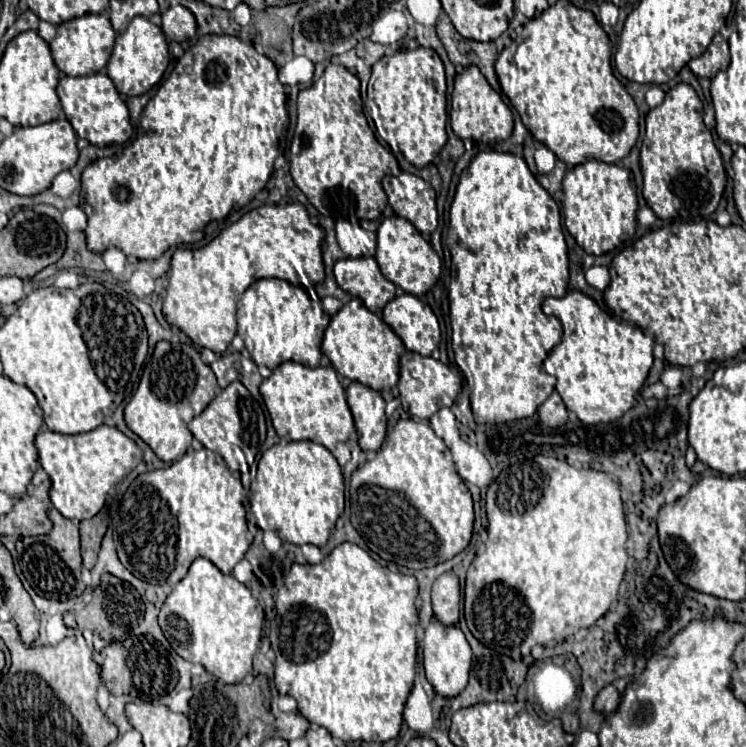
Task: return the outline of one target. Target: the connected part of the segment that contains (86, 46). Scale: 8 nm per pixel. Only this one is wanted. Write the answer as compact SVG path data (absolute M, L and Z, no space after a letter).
M84 15L84 17L76 17L70 19L66 23L58 25L58 35L56 39L50 41L50 49L52 49L52 57L54 63L60 71L64 71L66 75L94 75L98 71L104 71L112 47L114 47L114 29L110 25L108 15Z

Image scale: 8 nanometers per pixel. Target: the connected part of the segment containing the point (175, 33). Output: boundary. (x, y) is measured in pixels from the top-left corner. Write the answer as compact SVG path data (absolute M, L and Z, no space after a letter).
M174 5L162 13L162 31L168 39L182 43L196 35L196 19L186 7Z

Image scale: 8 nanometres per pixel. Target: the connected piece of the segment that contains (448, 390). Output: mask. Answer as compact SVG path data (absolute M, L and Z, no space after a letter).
M406 351L400 357L400 381L398 381L400 401L402 401L404 411L410 413L412 417L430 419L430 415L434 415L434 411L438 411L438 403L440 403L440 407L450 407L460 391L460 385L462 385L460 375L456 375L448 365L444 365L432 357L422 357L412 351Z

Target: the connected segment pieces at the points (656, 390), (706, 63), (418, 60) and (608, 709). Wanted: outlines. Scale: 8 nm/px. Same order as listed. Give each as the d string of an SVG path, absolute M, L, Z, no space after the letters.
M654 383L654 385L648 385L644 387L642 395L648 399L648 397L656 397L656 399L664 399L668 395L668 387L662 385L662 383Z
M718 33L704 55L692 59L688 67L694 71L698 77L708 77L712 79L718 71L724 71L730 65L730 53L728 53L728 41Z
M418 47L418 49L404 49L404 51L398 51L398 53L394 53L392 57L382 57L380 61L376 61L372 66L371 77L368 82L367 87L367 99L364 103L363 111L366 117L366 114L370 115L374 121L375 128L377 134L388 144L390 149L394 154L402 154L404 159L408 159L414 167L426 167L426 165L430 165L430 163L434 163L434 159L438 157L438 153L440 153L440 149L444 147L444 143L448 140L448 135L446 132L446 127L448 124L448 111L447 111L447 83L446 83L446 75L445 68L442 62L442 59L438 57L438 53L434 51L434 49L428 49L428 47Z
M606 685L598 693L596 703L594 703L594 709L600 711L600 713L604 713L604 715L610 715L610 713L614 713L618 709L618 705L620 705L620 693L616 691L614 685Z

